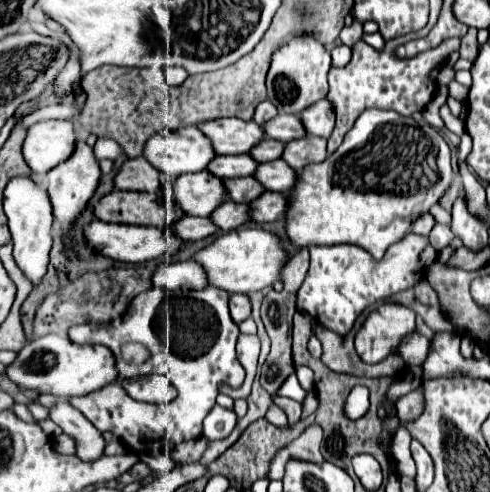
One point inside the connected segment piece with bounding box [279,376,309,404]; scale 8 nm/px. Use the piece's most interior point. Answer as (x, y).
(292, 388)

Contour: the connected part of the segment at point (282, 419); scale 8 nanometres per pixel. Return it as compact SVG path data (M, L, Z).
M272 404L269 407L265 418L277 427L286 427L288 424L288 418L286 414L275 404Z

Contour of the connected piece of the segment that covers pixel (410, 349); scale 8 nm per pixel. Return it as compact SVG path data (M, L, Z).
M415 332L401 342L397 354L405 360L407 366L423 366L423 362L429 356L429 340Z

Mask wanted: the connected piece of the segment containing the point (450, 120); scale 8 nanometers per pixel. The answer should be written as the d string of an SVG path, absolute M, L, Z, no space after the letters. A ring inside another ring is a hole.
M445 104L445 106L441 106L441 110L439 110L439 114L441 114L441 118L443 118L443 122L445 122L445 126L447 126L449 130L453 130L453 132L455 132L457 136L461 136L461 134L465 132L465 128L463 128L463 122L451 116L451 112L449 112L449 106L447 106L447 104Z

